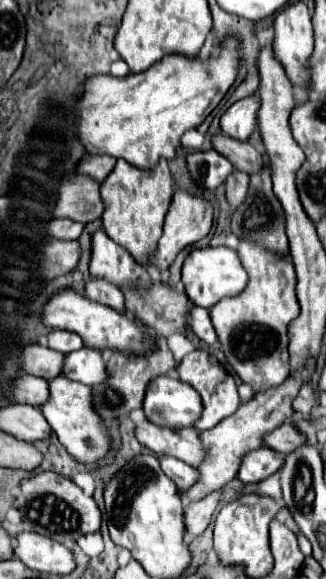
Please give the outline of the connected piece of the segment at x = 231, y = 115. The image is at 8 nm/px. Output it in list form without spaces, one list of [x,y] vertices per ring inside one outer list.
[[[253,95],[233,103],[221,117],[221,131],[233,139],[247,141],[255,131],[257,109],[259,109],[259,99]]]

